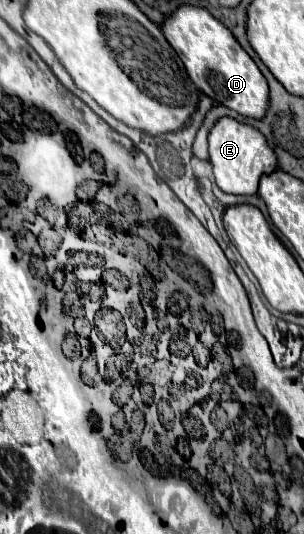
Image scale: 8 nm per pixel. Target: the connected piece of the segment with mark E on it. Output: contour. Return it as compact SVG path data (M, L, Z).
M229 116L219 118L209 132L209 162L213 164L217 186L229 194L255 194L259 178L275 172L277 168L275 152L269 148L263 134Z

